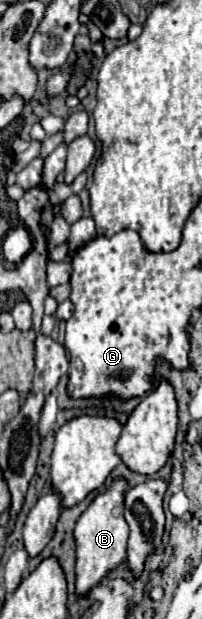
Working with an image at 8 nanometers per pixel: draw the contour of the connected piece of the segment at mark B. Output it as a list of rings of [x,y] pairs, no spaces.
[[[115,479],[111,489],[101,493],[93,499],[93,503],[87,507],[87,511],[79,517],[75,525],[75,541],[77,541],[77,581],[75,581],[75,595],[85,597],[89,591],[99,585],[111,569],[115,569],[119,563],[127,557],[127,537],[129,527],[125,525],[125,519],[121,517],[121,505],[123,495],[127,491],[127,481]]]

